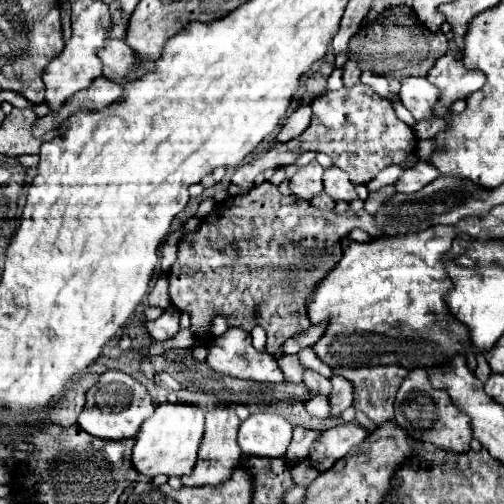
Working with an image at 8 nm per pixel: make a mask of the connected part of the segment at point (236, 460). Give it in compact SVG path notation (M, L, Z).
M224 408L224 410L214 410L214 412L206 412L206 432L198 450L198 462L192 470L192 474L182 476L182 486L218 486L220 482L226 482L234 468L240 464L242 458L242 450L236 444L236 432L238 432L240 420L234 412L234 408Z

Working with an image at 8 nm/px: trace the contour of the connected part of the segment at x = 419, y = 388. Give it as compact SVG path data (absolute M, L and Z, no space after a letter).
M412 368L404 382L398 388L396 394L396 424L404 428L412 438L418 438L422 442L430 442L438 448L452 450L452 452L468 452L470 450L470 440L472 440L472 424L470 418L454 406L452 398L444 388L434 388L430 382L430 374L426 368Z

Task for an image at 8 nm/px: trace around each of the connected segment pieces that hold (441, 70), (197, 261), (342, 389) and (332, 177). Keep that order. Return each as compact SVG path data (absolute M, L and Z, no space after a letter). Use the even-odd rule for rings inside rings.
M454 40L448 42L448 52L436 60L426 78L440 88L436 116L446 116L452 102L464 100L468 94L480 90L486 82L486 76L480 70L468 70L464 66L462 50Z
M270 182L254 186L248 194L230 196L224 202L218 202L214 208L218 210L210 212L202 220L200 228L196 232L188 232L179 243L178 260L168 273L170 300L176 310L190 314L192 332L196 338L210 338L210 320L216 314L226 314L234 322L230 326L244 328L246 332L256 324L262 324L268 334L268 352L276 352L280 346L270 344L284 342L292 334L298 334L310 326L310 320L304 316L308 296L306 290L338 264L340 240L346 238L352 228L358 228L358 212L346 210L344 214L336 214L334 210L316 210L308 200L300 200L294 194L280 194L278 186ZM294 268L298 270L298 276L288 276L288 272ZM256 306L260 308L260 320L254 318Z
M334 374L332 378L332 394L330 394L330 408L332 408L332 416L340 416L346 408L350 408L354 404L354 392L352 392L352 384L340 376L340 374Z
M330 168L324 172L324 192L334 198L336 202L338 200L344 200L344 202L350 202L354 198L358 198L356 190L354 190L354 184L350 182L348 174L342 172L340 168Z

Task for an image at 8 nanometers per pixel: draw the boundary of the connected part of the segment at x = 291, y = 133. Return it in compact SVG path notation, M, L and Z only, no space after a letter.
M300 104L300 106L292 112L292 116L286 120L286 124L282 126L282 130L278 132L276 140L278 140L278 142L286 142L286 140L296 138L296 136L298 136L300 132L304 132L306 126L310 124L310 116L312 116L310 104Z

